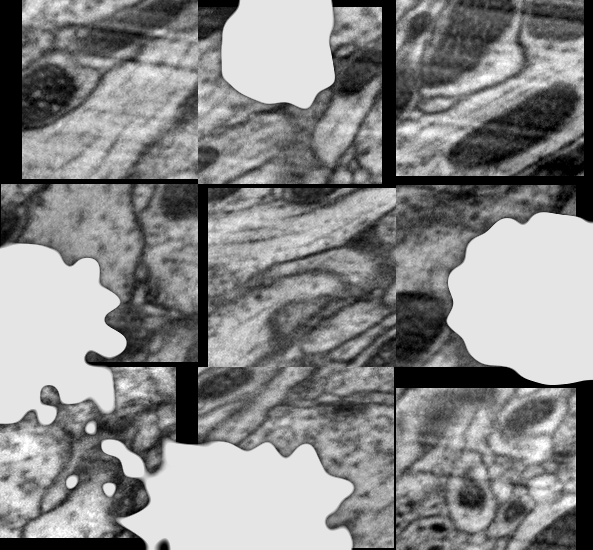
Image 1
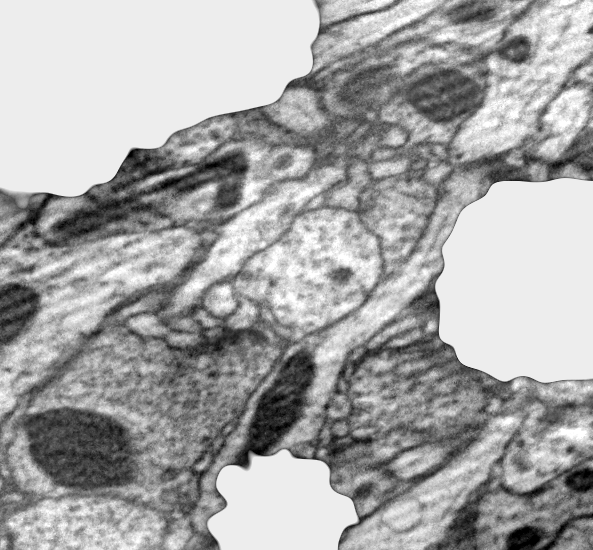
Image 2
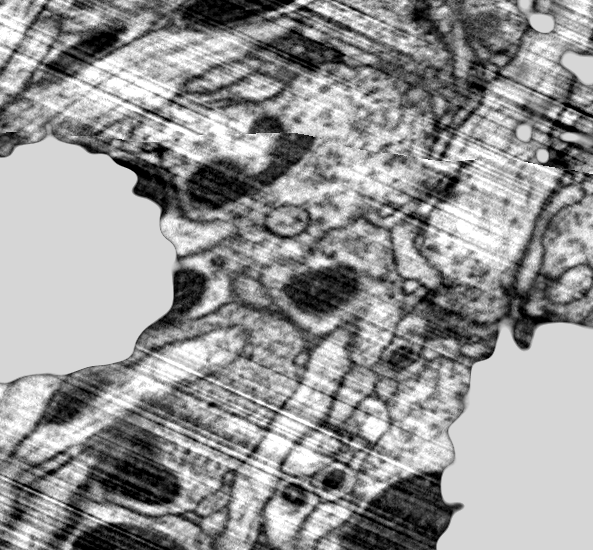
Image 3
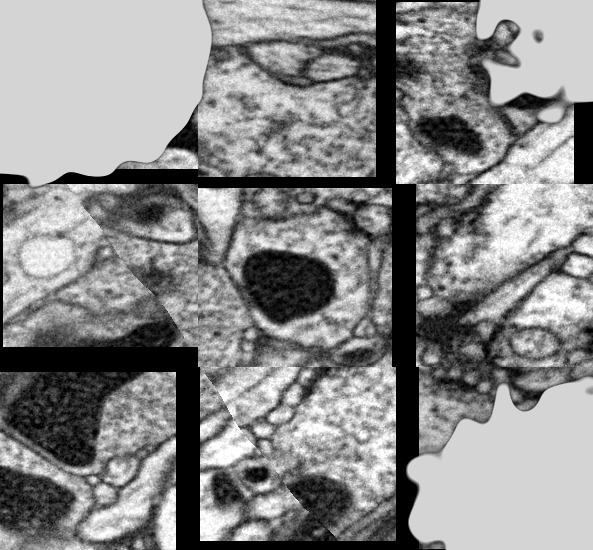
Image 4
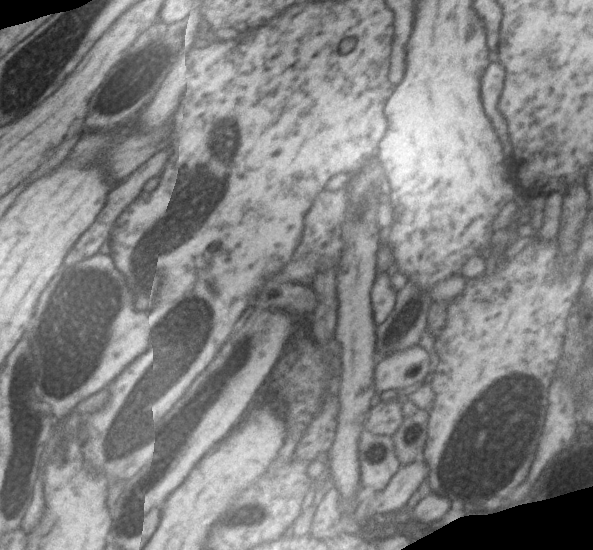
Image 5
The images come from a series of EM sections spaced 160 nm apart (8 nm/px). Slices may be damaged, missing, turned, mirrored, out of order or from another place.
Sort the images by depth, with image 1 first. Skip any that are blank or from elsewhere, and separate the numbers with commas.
1, 5, 3, 4, 2

